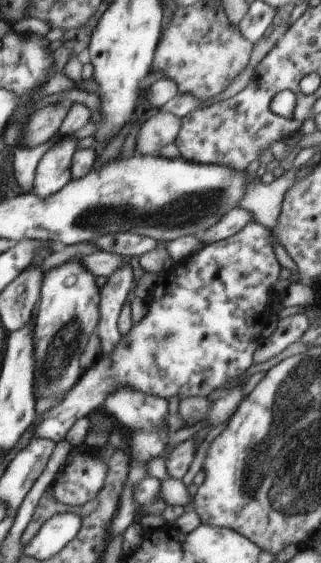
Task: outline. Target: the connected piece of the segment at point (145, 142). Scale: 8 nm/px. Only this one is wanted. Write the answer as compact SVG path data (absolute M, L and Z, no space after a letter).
M155 110L149 113L147 119L141 124L141 132L137 136L137 150L135 154L151 154L155 156L165 146L175 143L176 136L180 132L182 118L178 118L169 112Z

